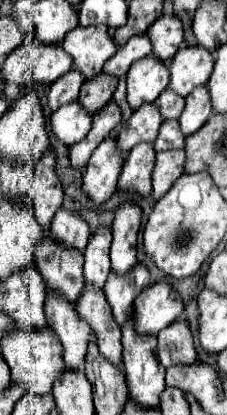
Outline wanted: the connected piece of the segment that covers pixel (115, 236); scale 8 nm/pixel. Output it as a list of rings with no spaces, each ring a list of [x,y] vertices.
[[[124,203],[116,209],[112,223],[112,245],[110,245],[110,259],[112,271],[124,277],[136,265],[136,241],[140,229],[140,207],[132,203]]]

